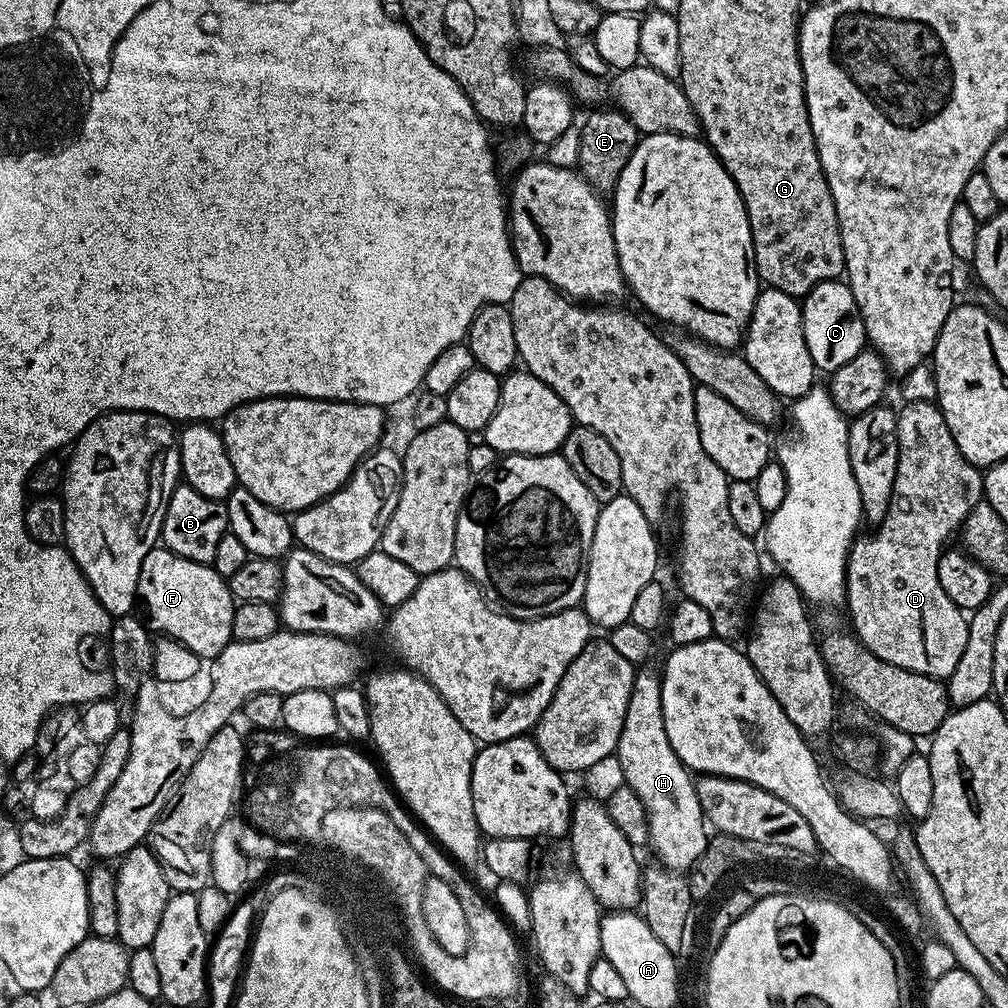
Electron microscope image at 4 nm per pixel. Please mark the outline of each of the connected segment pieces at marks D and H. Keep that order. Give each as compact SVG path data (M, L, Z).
M910 401L899 409L897 415L897 448L898 468L897 477L894 478L893 494L889 502L889 510L885 520L874 528L873 536L861 535L853 540L852 549L848 551L848 570L846 573L846 609L852 619L851 631L869 648L878 658L890 662L894 666L902 666L902 670L914 670L918 674L947 678L954 674L954 666L958 666L958 658L962 658L962 650L966 650L966 638L968 637L968 616L957 604L946 598L946 590L942 590L942 582L938 582L938 562L942 555L944 543L948 535L955 533L963 525L965 518L974 510L974 506L984 496L984 478L981 469L971 464L958 450L958 442L954 442L954 434L950 434L950 426L946 426L946 418L942 414L939 403L930 401Z
M648 667L635 669L630 702L626 702L626 722L622 722L622 734L614 755L621 762L625 785L632 788L644 804L650 848L656 851L655 859L665 868L688 870L706 850L710 832L698 802L693 773L680 761L678 754L674 754L674 746L670 746L670 738L666 738L661 673Z

